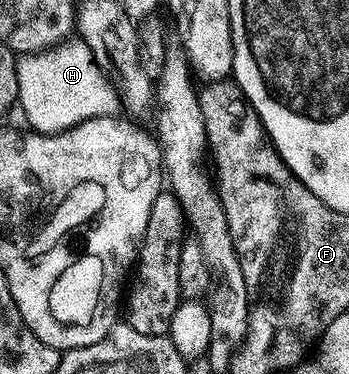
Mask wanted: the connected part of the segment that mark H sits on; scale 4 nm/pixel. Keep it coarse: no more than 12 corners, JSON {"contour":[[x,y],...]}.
{"contour":[[91,48],[17,59],[19,110],[58,134],[122,109]]}

